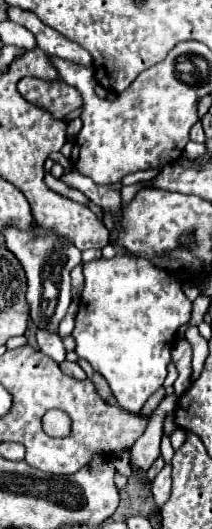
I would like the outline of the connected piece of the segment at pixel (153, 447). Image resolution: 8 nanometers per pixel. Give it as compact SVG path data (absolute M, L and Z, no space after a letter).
M165 397L161 401L161 405L153 411L151 421L147 425L147 431L137 439L137 443L129 449L131 453L131 465L137 471L149 471L149 467L155 463L155 459L161 455L159 451L159 443L161 443L161 435L163 435L163 419L167 413L171 413L175 409L175 401L177 397Z

